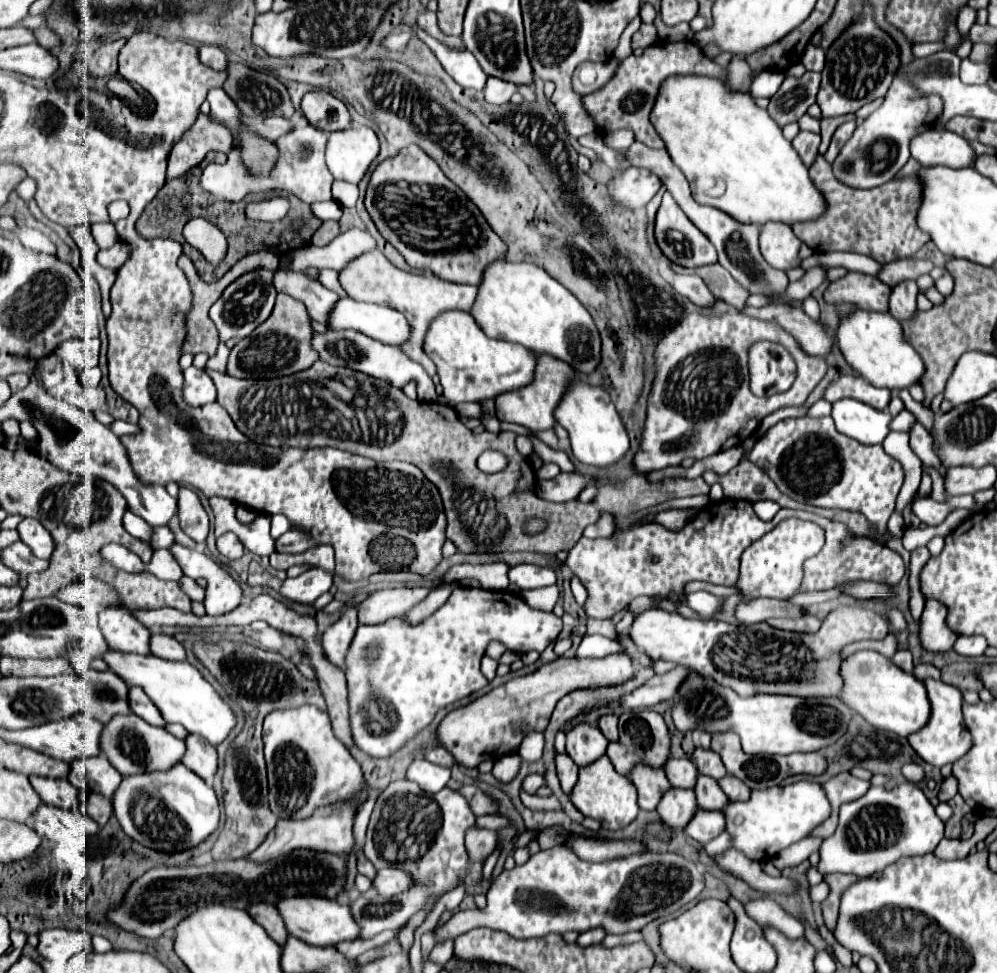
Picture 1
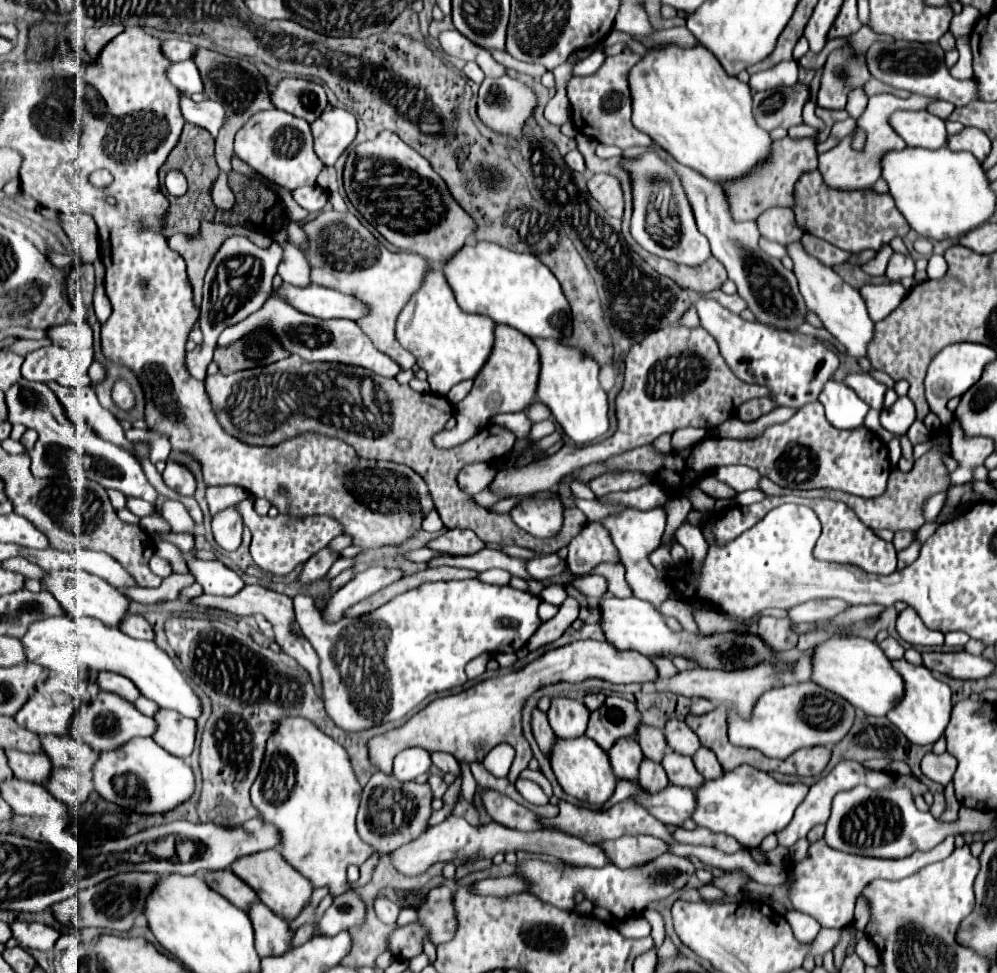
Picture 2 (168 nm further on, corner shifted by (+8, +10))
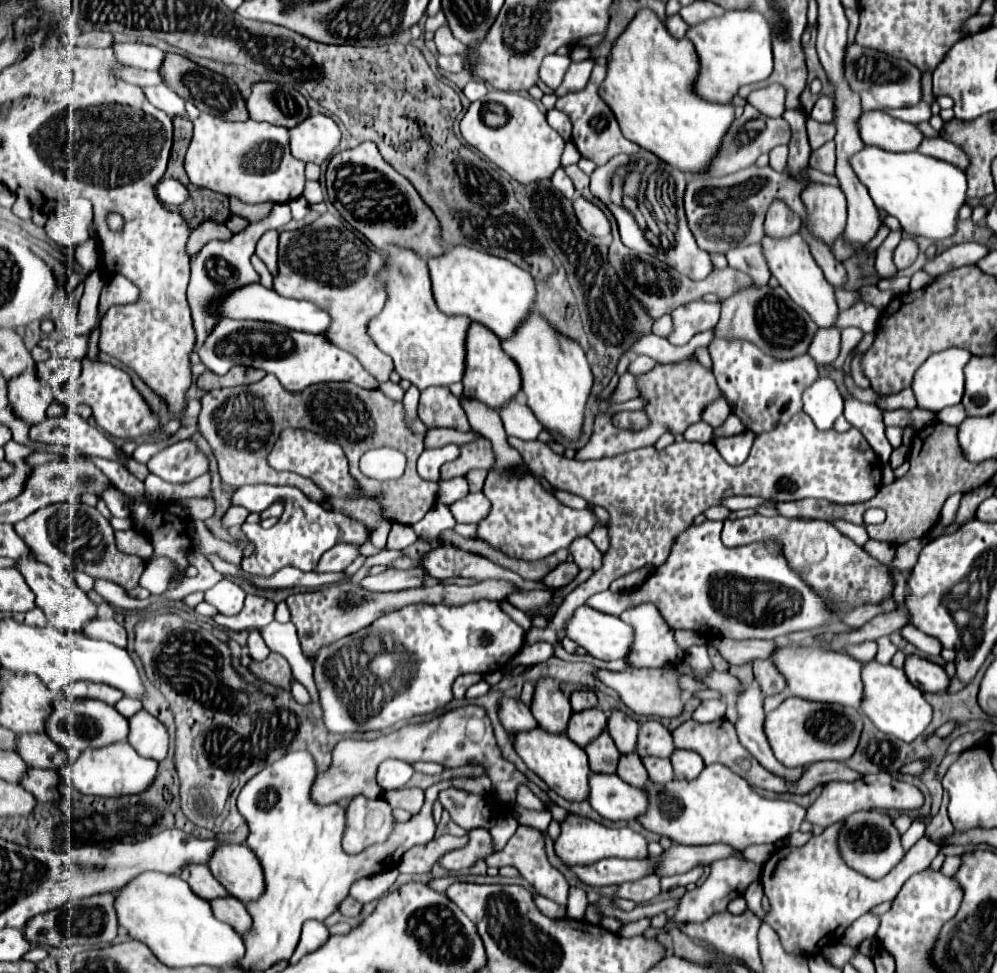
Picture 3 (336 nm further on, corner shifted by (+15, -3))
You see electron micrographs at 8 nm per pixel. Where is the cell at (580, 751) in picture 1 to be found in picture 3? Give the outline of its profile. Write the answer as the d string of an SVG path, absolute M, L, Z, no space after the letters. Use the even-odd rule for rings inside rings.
M541 679L535 685L535 697L531 703L531 713L537 719L539 727L563 735L567 731L569 719L573 715L569 697L565 697L553 679Z

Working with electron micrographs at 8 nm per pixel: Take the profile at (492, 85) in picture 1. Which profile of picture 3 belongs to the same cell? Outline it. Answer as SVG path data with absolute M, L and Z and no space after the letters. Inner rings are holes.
M491 91L483 99L471 103L461 119L461 135L469 145L479 149L523 185L549 179L559 167L559 157L565 147L563 137L547 125L545 115L537 109L533 99L513 91Z

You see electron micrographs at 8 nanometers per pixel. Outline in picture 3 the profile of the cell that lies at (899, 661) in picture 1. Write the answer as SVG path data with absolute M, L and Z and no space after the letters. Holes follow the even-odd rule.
M877 639L877 645L879 645L879 651L877 651L875 661L877 663L891 663L893 655L897 653L897 647L889 639Z

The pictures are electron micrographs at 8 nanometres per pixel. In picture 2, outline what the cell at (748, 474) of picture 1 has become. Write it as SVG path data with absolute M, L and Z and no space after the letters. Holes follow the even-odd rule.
M948 442L942 444L942 446L934 446L930 448L922 458L918 458L914 462L914 468L910 472L900 472L898 468L894 468L890 472L890 478L888 478L888 486L886 486L886 492L878 498L860 498L860 496L854 496L854 494L848 494L848 492L840 492L840 490L828 490L828 488L822 488L822 490L786 490L777 484L774 484L768 478L762 478L760 480L760 488L764 494L768 496L782 496L784 494L798 494L798 496L806 496L806 498L830 498L830 500L840 500L844 502L848 508L852 508L856 512L856 516L872 530L880 530L880 528L888 528L892 532L896 530L914 530L918 532L918 528L926 522L924 518L924 502L938 494L938 492L944 492L948 490L950 486L950 474L948 474L948 468L944 464L944 454L950 452L950 446Z

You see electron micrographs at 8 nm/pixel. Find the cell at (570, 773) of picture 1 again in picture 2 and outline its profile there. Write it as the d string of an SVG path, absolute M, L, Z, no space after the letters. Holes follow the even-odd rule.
M538 708L532 710L532 734L534 734L534 738L536 738L538 746L540 746L540 750L548 756L556 734L552 732L552 728L550 728L550 724L548 724L546 714L540 712Z

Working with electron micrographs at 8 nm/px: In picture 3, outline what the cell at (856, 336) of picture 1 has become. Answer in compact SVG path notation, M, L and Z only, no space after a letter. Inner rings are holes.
M795 233L785 239L771 239L763 237L763 255L767 259L767 265L771 269L771 275L779 281L779 285L789 293L789 297L809 313L809 317L817 323L821 329L835 327L839 317L839 307L835 299L835 287L825 279L821 267L815 263L815 259L809 253L809 247L805 241Z

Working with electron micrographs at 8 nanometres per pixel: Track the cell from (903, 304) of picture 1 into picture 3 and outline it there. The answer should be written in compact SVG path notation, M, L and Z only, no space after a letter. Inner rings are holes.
M903 239L903 241L897 245L895 253L893 253L895 267L897 267L899 271L901 271L901 269L907 269L907 267L909 267L909 265L915 261L917 253L919 253L917 243L915 243L913 239Z

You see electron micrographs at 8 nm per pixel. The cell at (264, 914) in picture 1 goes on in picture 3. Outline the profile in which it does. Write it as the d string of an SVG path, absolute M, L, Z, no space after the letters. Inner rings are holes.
M189 865L189 867L185 867L181 871L181 879L189 883L193 893L197 893L199 897L203 897L207 901L229 895L225 891L225 887L213 877L209 867L205 867L205 865Z

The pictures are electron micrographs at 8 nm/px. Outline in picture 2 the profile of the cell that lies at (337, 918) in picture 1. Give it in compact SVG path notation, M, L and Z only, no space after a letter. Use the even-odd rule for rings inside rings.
M274 848L238 858L236 862L232 862L232 872L240 876L248 886L252 886L252 890L256 890L262 904L266 904L274 914L286 920L294 920L312 896L312 884L288 862L284 862L282 854Z

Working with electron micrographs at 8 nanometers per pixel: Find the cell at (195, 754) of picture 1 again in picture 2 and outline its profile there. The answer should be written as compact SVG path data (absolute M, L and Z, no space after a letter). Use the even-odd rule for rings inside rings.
M160 708L154 714L154 720L156 720L156 732L152 734L152 740L156 740L156 744L168 750L170 754L188 758L194 750L196 722L192 718L176 714L174 710L164 708Z

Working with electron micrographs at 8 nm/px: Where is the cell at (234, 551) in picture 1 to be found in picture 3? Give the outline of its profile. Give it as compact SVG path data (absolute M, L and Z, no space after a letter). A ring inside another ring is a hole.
M231 505L231 507L227 509L227 513L223 515L221 523L223 523L225 529L231 529L231 527L235 527L235 525L243 525L247 515L249 515L249 511L247 511L245 507L235 507L235 505Z

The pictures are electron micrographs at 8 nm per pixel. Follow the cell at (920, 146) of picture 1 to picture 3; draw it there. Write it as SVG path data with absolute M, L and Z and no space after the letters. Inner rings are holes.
M883 111L863 113L859 119L859 133L867 145L893 153L917 151L917 145L925 139L917 125L909 125Z

